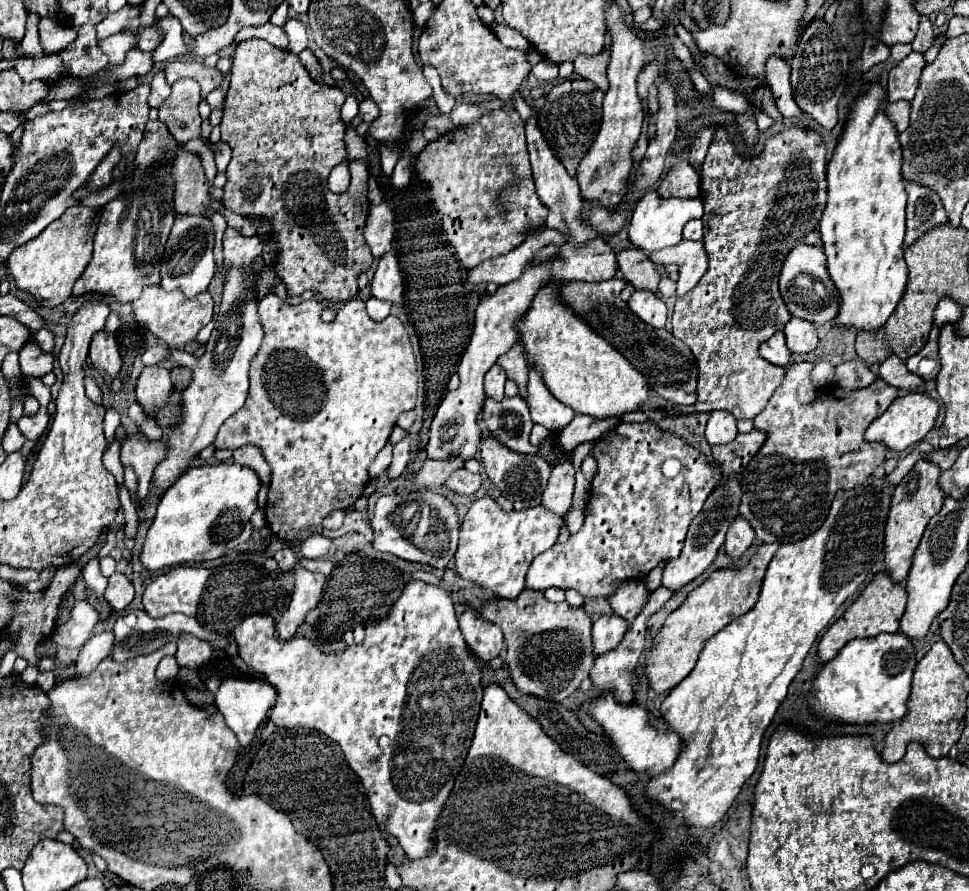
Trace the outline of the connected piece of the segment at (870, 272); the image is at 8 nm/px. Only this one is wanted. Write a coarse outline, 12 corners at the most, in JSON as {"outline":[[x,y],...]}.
{"outline":[[857,97],[819,223],[833,327],[887,323],[907,289],[901,145]]}

